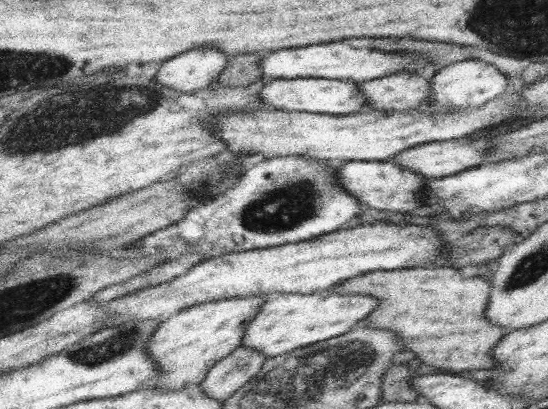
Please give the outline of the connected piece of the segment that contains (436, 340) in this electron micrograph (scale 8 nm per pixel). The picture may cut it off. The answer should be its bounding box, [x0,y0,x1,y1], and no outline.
[331,266,512,372]

